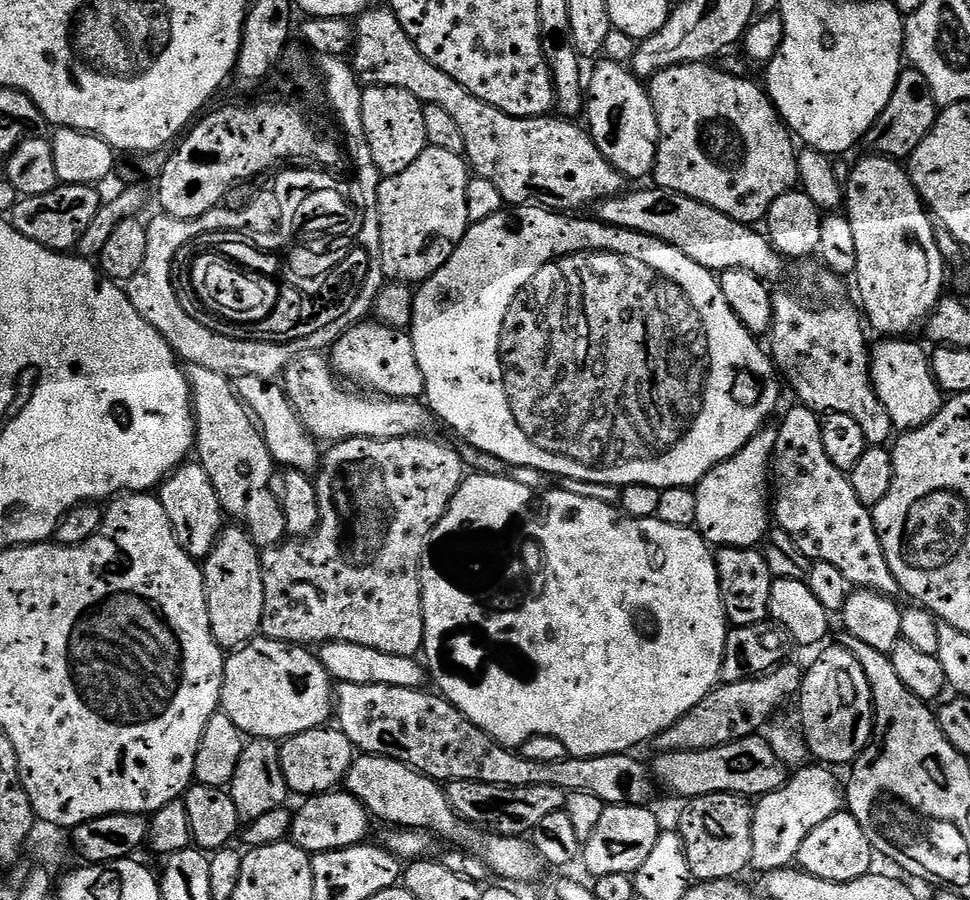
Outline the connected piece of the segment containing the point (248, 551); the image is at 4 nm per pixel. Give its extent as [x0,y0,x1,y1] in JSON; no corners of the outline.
[204,526,264,650]

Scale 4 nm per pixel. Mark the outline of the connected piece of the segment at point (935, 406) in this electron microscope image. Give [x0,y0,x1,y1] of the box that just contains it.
[870,338,946,434]

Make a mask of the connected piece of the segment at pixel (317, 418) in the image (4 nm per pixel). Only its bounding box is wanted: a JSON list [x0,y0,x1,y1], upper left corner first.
[282,352,434,442]

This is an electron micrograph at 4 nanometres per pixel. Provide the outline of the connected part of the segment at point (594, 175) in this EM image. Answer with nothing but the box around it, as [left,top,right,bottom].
[350,7,626,214]

